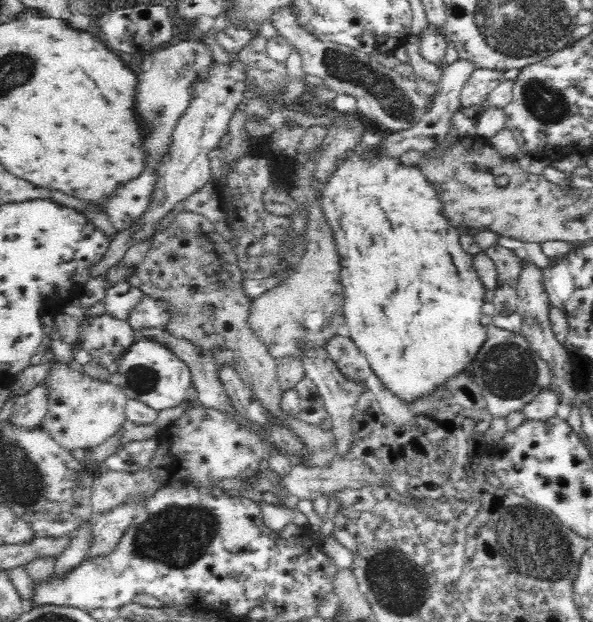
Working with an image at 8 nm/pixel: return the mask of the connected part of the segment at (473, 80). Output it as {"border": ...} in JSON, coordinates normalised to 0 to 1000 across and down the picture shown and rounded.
{"border":[[[803,109],[786,129],[776,156],[769,161],[786,183],[794,177],[809,172],[828,145],[833,145],[843,133],[850,132],[852,114],[833,111]]]}

